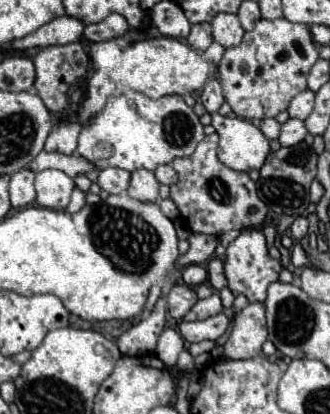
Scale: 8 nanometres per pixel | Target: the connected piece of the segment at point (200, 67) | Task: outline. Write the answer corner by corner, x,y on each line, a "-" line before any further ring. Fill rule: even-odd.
145,37
124,49
116,45
114,39
88,43
86,46
93,63
90,75
95,71
106,73
115,85
113,95
120,95
121,90
128,89
144,93
150,99
164,95
186,95
198,91
208,81
208,77
214,75
212,65
198,59
198,51
172,37

